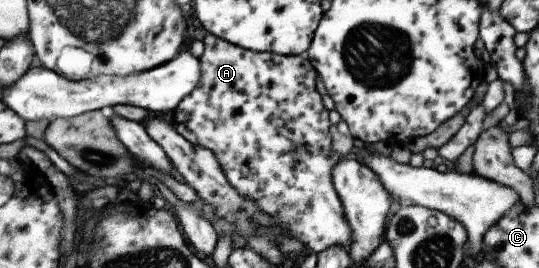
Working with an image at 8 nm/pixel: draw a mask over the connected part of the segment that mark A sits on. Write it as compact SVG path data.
M208 33L203 39L204 52L199 58L201 68L201 77L199 78L196 88L185 96L172 112L172 124L178 134L183 136L188 142L199 147L210 149L218 162L221 164L222 170L228 179L228 182L238 191L242 198L250 199L266 212L271 219L275 220L275 226L283 228L288 235L294 236L300 243L306 244L309 252L322 252L326 248L333 246L343 246L349 252L349 246L353 241L353 232L349 222L345 217L342 201L340 200L338 191L333 183L333 168L341 159L332 148L332 135L330 135L330 119L328 118L329 110L322 103L322 95L316 89L316 76L319 74L309 61L309 57L302 58L305 55L279 55L269 52L254 52L222 40L217 36Z

